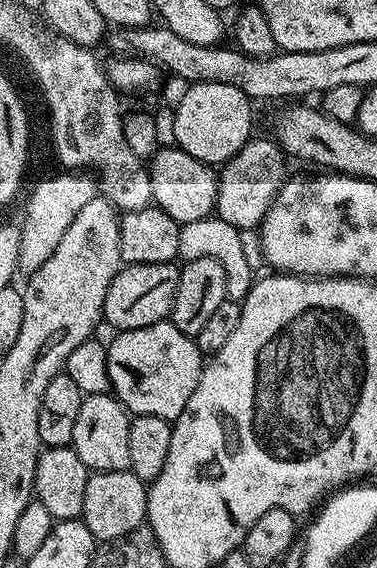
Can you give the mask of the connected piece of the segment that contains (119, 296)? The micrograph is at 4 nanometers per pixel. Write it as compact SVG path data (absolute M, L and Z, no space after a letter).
M169 261L144 265L124 264L115 274L113 283L109 283L107 302L103 304L103 313L106 320L107 317L111 320L112 330L140 329L168 320L173 307L173 295L177 295L179 270L178 264Z

